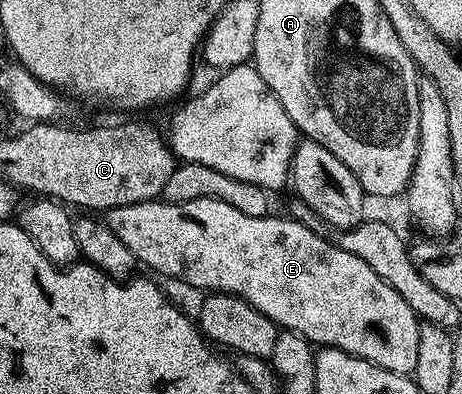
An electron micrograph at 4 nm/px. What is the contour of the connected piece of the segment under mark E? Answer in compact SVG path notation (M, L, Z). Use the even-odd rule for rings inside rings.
M194 198L184 202L152 200L125 204L105 214L110 231L133 252L136 263L143 265L144 262L149 269L167 278L180 278L202 292L235 294L257 308L257 312L269 316L280 328L305 336L316 347L343 350L389 372L414 375L420 319L415 317L413 308L365 260L357 260L353 252L343 251L334 241L326 242L323 236L290 216L271 217L245 216L245 212L220 198Z

